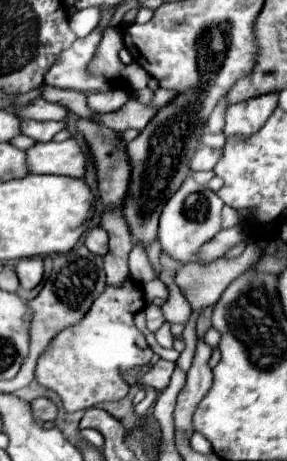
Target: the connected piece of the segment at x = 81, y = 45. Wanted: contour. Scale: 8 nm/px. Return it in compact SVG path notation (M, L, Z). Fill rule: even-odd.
M92 30L88 36L78 38L74 46L60 54L60 62L56 62L56 66L52 66L52 70L44 74L44 82L56 88L70 88L78 92L110 90L112 86L116 86L112 80L104 76L86 74L86 66L92 60L100 40L102 40L100 30Z

